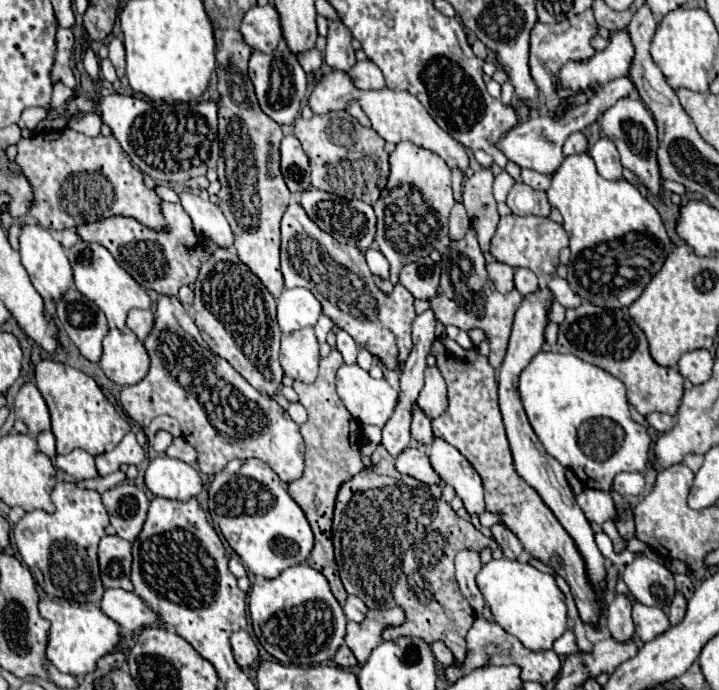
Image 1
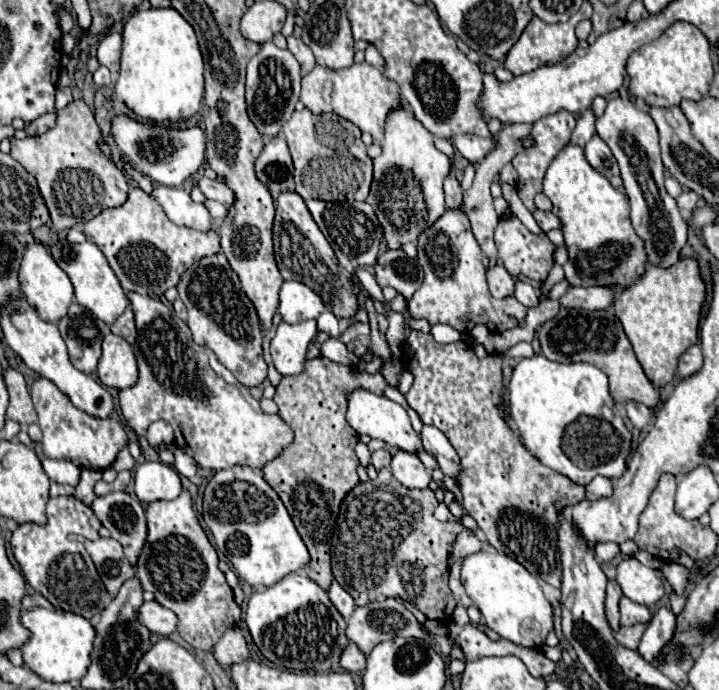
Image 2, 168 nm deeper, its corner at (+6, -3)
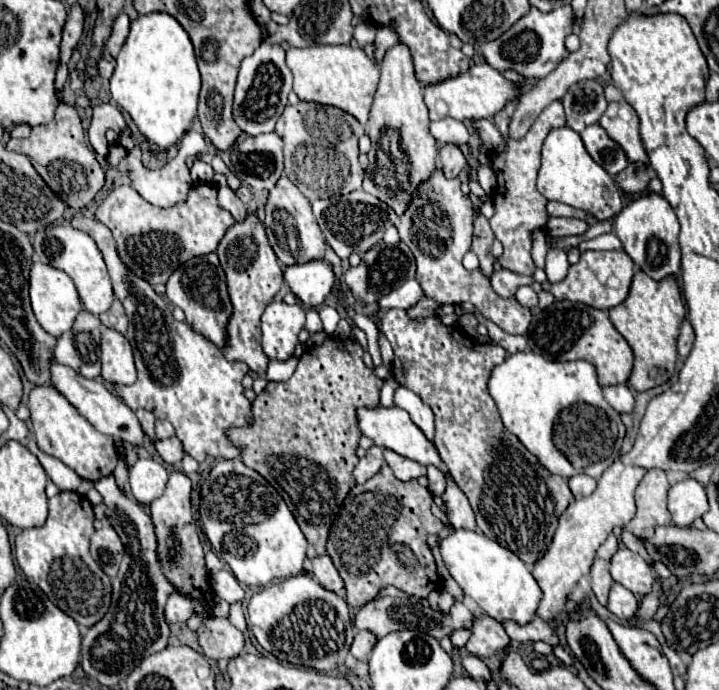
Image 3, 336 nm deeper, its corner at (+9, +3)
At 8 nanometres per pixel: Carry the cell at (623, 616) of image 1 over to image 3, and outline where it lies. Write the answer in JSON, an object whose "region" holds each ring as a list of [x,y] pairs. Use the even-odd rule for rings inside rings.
{"region":[[[595,558],[589,576],[591,576],[591,586],[593,586],[593,592],[595,592],[597,600],[605,606],[609,588],[613,584],[613,578],[609,574],[609,562],[605,562],[603,558]]]}

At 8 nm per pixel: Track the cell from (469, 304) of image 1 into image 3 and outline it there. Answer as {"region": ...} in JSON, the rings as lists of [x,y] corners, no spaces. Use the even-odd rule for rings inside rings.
{"region":[[[435,168],[433,174],[421,182],[411,196],[411,202],[403,216],[399,218],[399,238],[411,248],[417,260],[417,282],[421,284],[427,298],[441,304],[463,304],[471,302],[487,320],[495,322],[501,330],[509,334],[525,334],[531,322],[531,312],[523,308],[517,298],[499,298],[491,282],[479,274],[479,270],[465,270],[461,260],[471,248],[473,236],[473,210],[471,200],[461,192],[459,178],[445,178],[445,174]]]}

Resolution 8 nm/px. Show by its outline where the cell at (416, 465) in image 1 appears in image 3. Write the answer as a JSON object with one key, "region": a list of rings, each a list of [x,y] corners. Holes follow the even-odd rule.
{"region":[[[383,450],[385,454],[385,460],[389,464],[389,468],[393,470],[393,474],[399,478],[399,480],[413,480],[413,478],[419,478],[419,476],[425,476],[425,468],[405,456],[399,456],[395,454],[393,450]]]}

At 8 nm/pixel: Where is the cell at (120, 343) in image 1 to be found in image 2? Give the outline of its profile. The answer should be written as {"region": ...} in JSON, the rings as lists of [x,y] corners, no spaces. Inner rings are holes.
{"region":[[[106,334],[102,342],[102,358],[98,362],[98,378],[108,388],[130,388],[138,380],[138,364],[132,346],[116,334]]]}

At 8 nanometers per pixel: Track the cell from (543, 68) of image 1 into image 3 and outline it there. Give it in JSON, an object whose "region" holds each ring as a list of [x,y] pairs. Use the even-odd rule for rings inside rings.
{"region":[[[561,6],[551,12],[539,12],[537,8],[531,8],[521,20],[517,20],[507,32],[503,32],[497,40],[481,44],[481,54],[485,62],[495,68],[497,72],[513,70],[525,80],[539,80],[545,78],[555,66],[567,58],[565,38],[571,34],[573,28],[573,10],[571,6]]]}

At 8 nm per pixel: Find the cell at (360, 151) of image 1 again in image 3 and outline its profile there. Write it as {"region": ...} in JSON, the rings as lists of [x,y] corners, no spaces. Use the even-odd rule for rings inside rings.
{"region":[[[301,100],[299,104],[285,108],[277,120],[275,132],[283,140],[285,174],[309,200],[329,198],[331,194],[343,190],[345,184],[347,192],[361,188],[363,170],[359,166],[357,140],[365,134],[365,130],[355,116],[335,106]]]}

